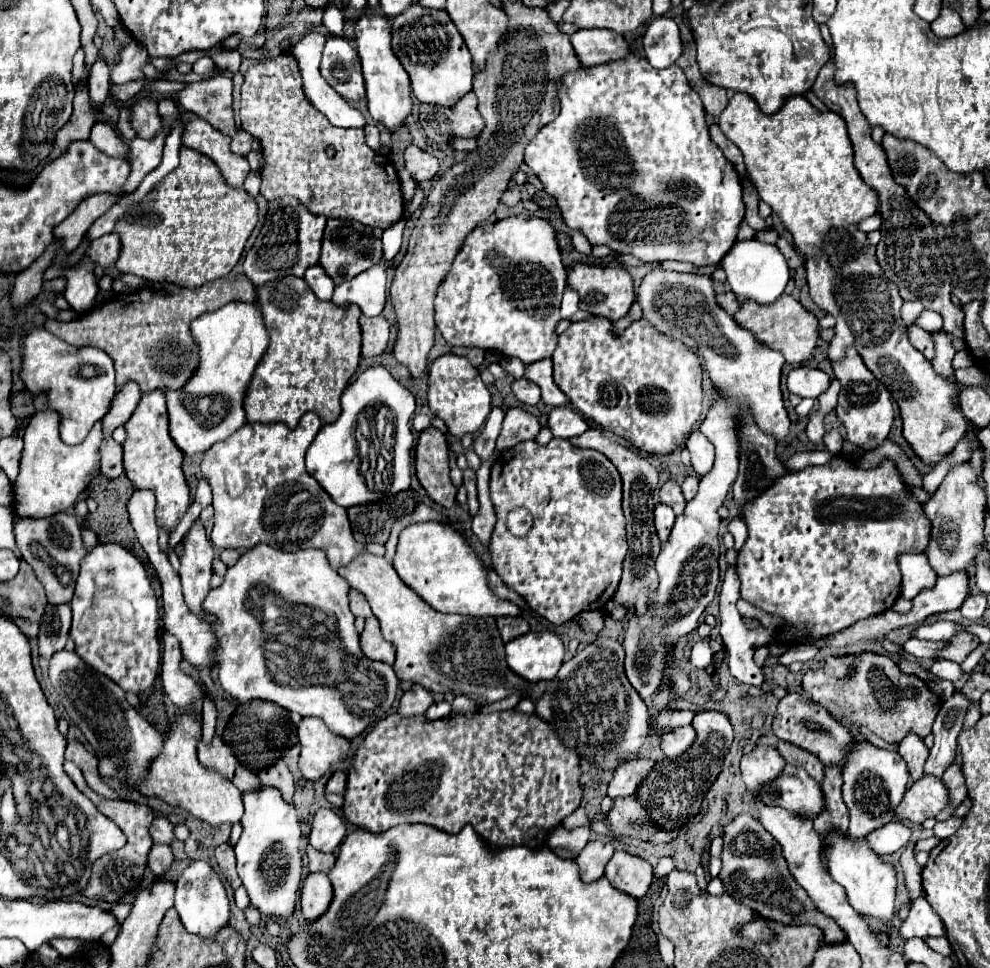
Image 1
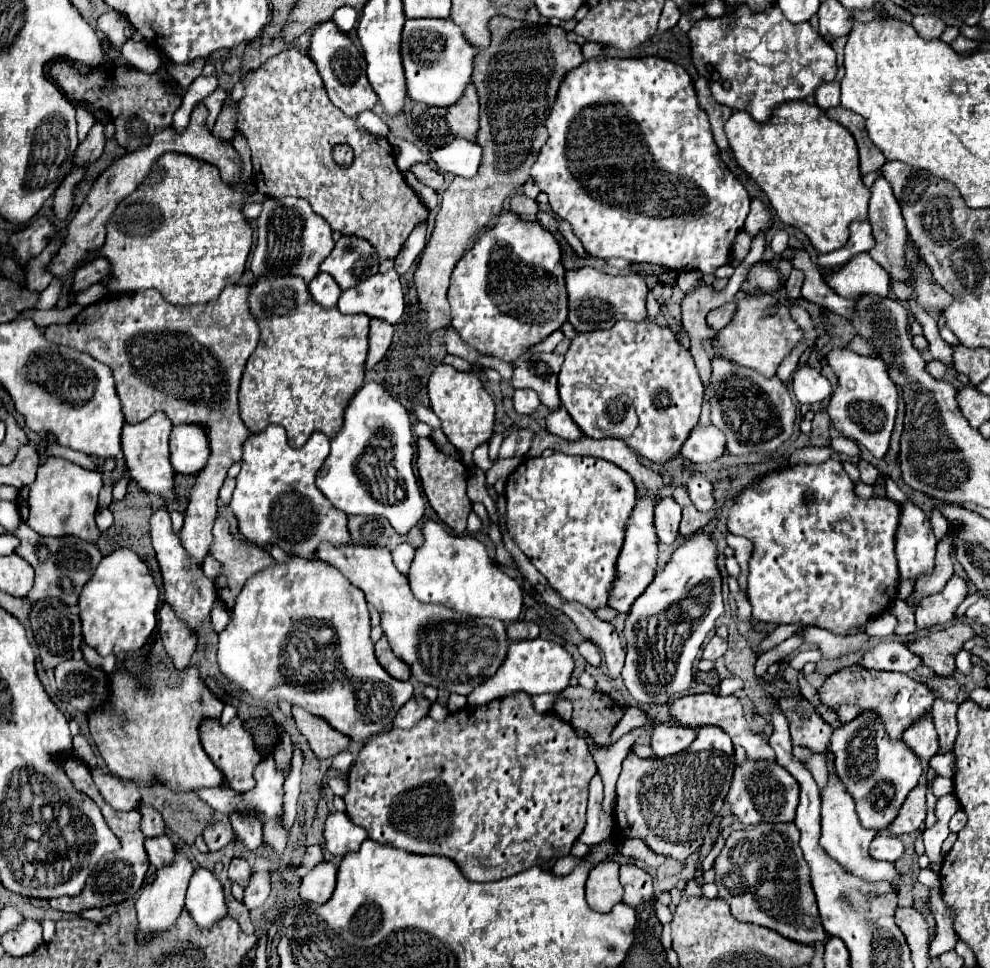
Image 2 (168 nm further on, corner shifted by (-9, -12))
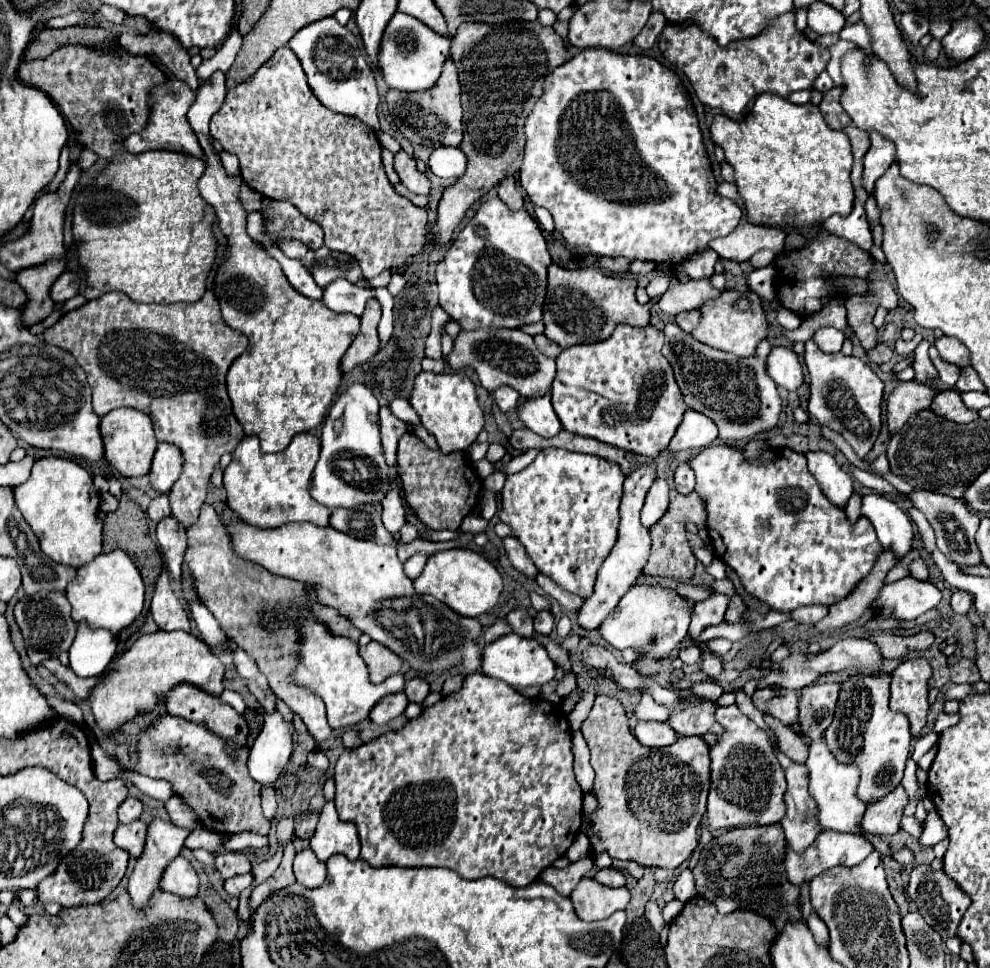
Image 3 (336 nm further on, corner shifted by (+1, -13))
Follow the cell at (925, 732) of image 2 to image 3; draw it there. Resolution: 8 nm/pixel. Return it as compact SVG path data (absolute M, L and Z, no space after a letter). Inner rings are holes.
M924 657L904 661L892 673L892 709L906 713L912 733L918 735L926 725L928 713L928 679L932 677L932 665Z

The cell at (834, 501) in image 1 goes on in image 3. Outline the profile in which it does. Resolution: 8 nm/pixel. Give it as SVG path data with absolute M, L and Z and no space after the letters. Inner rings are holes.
M720 443L694 455L690 467L696 473L696 491L708 511L706 529L716 557L738 573L752 597L772 609L790 613L802 605L838 603L868 575L882 553L872 523L860 517L856 525L850 525L844 511L826 499L818 481L810 475L802 453L786 447L768 447L760 453L760 459L750 463L744 457L744 447Z

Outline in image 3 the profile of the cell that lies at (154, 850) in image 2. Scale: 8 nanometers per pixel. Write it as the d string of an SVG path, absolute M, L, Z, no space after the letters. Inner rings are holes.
M142 819L126 823L126 825L120 823L120 827L116 827L114 843L116 847L128 851L130 855L138 857L144 849L144 841L146 841L146 823Z

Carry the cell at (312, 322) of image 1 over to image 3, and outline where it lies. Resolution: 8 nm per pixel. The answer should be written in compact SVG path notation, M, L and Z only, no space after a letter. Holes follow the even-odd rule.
M214 71L198 87L187 118L206 153L206 169L198 189L204 201L216 209L218 225L226 237L228 259L216 271L212 291L220 303L224 323L244 333L250 341L248 349L228 369L226 389L244 433L256 435L264 453L278 453L288 447L296 433L310 431L324 421L342 381L340 359L354 341L360 319L328 311L322 301L300 295L288 283L280 263L248 235L246 211L238 201L242 179L226 175L210 135L210 120L226 95L224 79L222 71Z

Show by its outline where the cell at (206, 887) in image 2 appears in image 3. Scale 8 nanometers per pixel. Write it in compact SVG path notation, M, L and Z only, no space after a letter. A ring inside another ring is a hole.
M176 857L164 869L160 887L180 897L194 897L198 893L198 875L184 857Z

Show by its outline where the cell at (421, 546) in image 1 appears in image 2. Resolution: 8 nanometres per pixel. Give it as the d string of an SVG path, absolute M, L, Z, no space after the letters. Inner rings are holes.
M428 522L422 528L424 542L416 548L408 570L412 594L426 604L442 604L454 612L476 618L498 618L502 622L518 620L522 612L522 588L504 574L490 558L482 542L472 536L452 536L442 524Z

